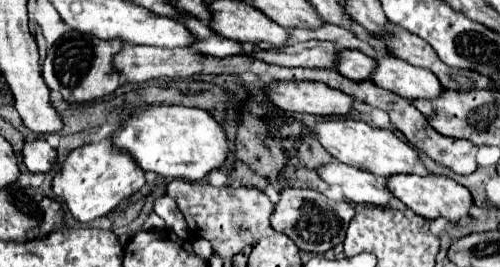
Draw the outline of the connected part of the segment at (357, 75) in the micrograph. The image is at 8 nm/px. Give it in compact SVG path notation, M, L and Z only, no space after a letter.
M345 49L341 53L341 59L339 59L339 73L347 79L353 79L353 81L367 81L371 79L373 71L375 71L375 65L377 65L377 59L373 57L367 57L363 55L361 51L351 51L351 49Z

